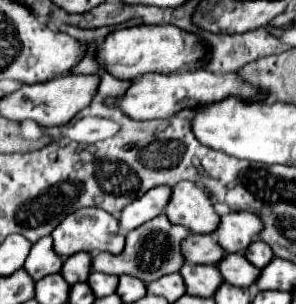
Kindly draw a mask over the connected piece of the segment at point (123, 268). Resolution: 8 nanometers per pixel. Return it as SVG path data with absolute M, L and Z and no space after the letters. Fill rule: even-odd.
M163 214L145 222L143 226L127 232L127 242L121 254L109 254L109 252L101 252L97 256L93 256L93 270L95 272L105 272L105 274L129 274L135 278L141 278L143 282L153 282L165 274L177 272L183 264L183 256L181 256L181 240L189 234L189 230L185 230L183 226L175 226L171 224Z

